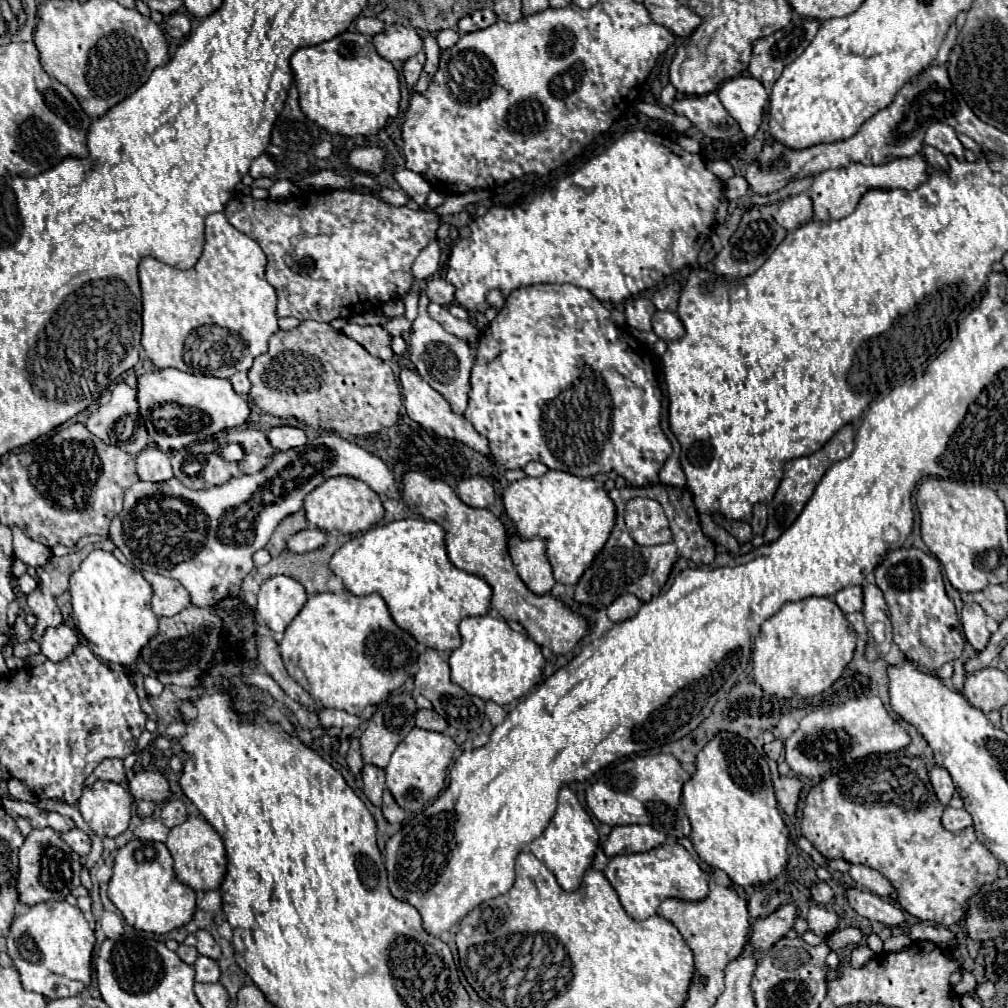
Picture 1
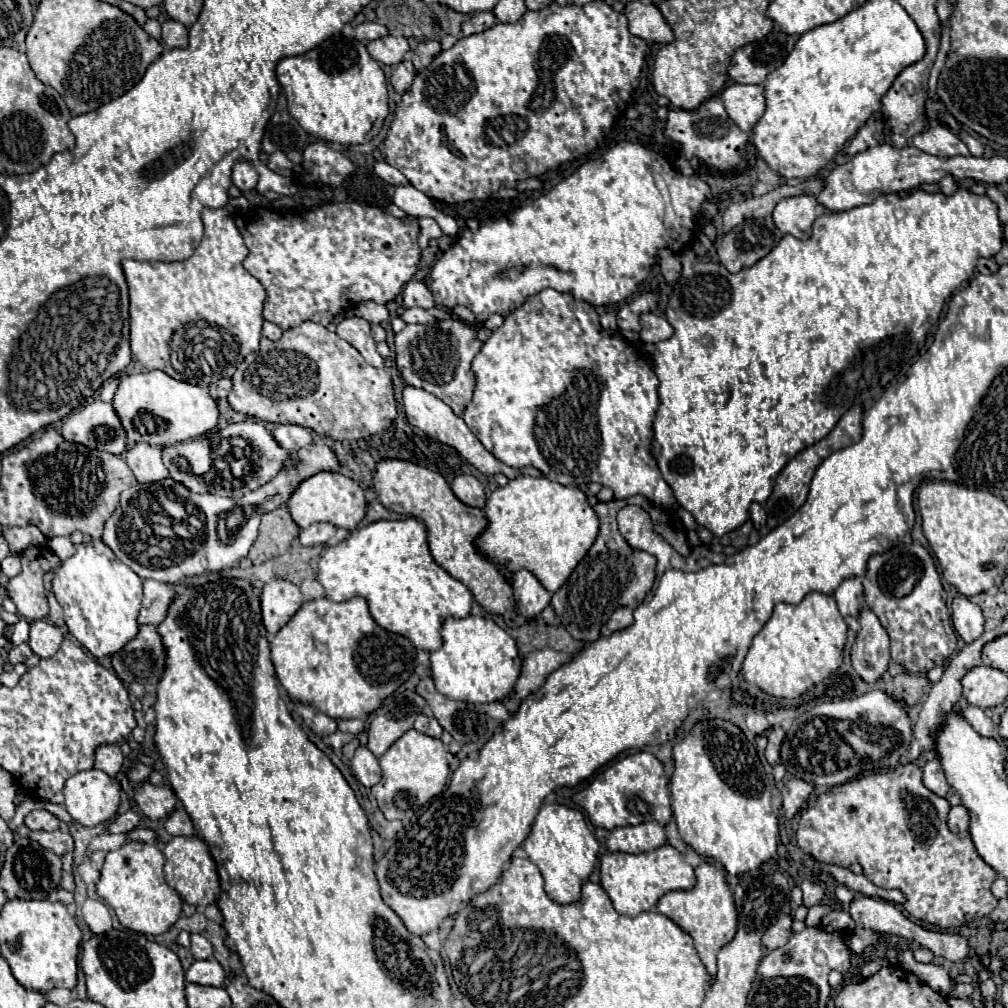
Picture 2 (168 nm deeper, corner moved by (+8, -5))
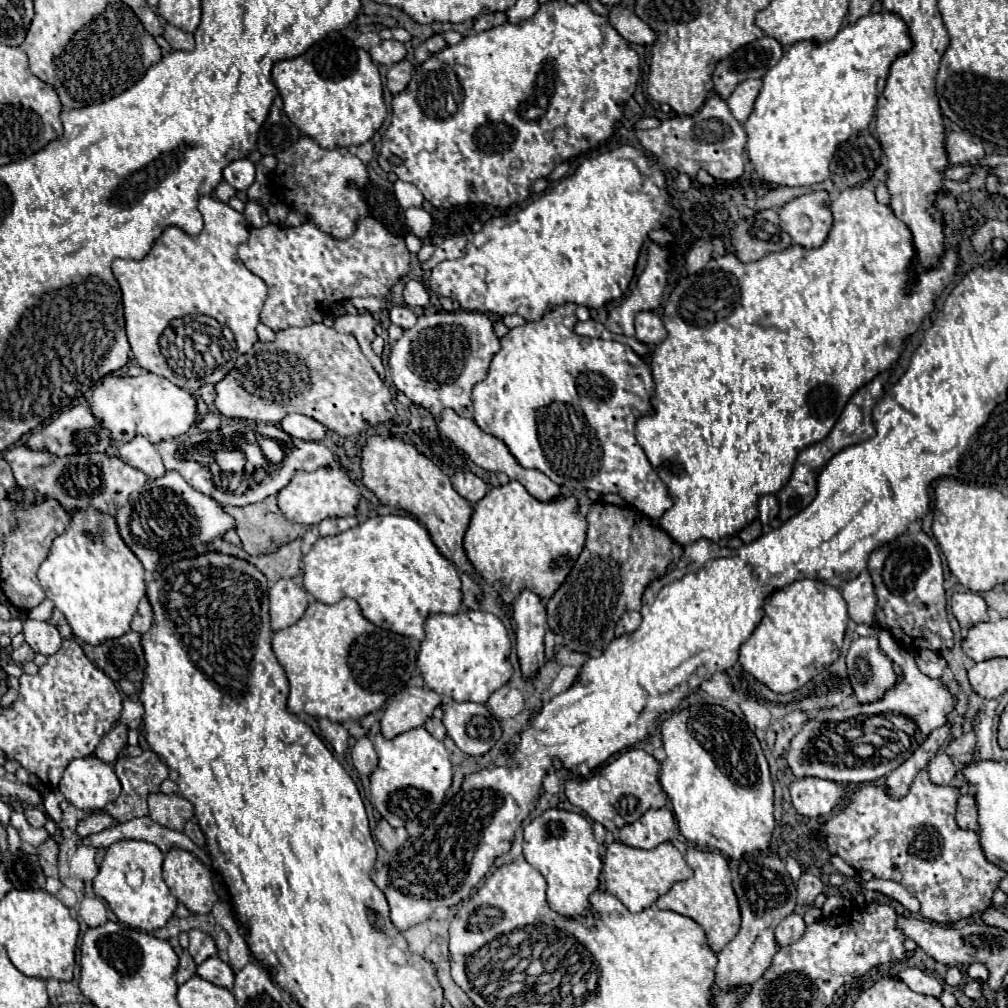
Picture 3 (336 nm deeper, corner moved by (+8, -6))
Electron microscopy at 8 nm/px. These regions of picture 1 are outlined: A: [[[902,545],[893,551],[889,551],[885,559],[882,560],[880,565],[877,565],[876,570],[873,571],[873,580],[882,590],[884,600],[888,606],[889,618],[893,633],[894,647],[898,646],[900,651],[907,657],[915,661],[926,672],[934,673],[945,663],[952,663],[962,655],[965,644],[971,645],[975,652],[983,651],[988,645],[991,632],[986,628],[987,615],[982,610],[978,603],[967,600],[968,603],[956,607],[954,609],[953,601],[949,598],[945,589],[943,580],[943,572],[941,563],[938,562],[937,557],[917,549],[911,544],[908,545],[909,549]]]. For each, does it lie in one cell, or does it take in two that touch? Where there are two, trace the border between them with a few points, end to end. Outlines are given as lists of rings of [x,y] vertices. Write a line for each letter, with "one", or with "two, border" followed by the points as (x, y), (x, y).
A: two, border (959, 609), (958, 619), (960, 621), (961, 633), (966, 642)

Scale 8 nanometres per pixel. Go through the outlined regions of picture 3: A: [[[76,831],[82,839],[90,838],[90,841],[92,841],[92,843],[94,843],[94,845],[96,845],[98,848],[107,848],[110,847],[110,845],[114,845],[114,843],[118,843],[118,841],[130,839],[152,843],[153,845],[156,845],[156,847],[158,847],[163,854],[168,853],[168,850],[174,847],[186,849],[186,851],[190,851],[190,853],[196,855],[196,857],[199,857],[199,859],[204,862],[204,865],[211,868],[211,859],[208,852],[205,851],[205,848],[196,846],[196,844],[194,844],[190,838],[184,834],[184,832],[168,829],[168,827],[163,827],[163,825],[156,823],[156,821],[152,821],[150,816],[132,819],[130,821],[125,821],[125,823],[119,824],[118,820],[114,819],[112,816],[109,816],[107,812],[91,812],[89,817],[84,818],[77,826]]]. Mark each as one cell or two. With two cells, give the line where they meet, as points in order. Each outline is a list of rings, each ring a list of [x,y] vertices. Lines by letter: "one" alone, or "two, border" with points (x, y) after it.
A: two, border (119, 824), (91, 834), (89, 837)

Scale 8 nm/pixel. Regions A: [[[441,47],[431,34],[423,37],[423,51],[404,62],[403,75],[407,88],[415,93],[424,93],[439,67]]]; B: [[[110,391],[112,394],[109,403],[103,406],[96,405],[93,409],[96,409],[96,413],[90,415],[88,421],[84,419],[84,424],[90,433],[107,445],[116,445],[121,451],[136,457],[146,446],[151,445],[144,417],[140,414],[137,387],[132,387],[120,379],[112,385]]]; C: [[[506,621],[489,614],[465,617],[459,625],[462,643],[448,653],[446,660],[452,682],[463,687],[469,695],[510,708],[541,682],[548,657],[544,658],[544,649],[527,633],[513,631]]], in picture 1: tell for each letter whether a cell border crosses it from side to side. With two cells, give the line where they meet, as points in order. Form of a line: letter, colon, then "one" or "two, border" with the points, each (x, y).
A: two, border (423, 51), (425, 61), (419, 78), (413, 84), (412, 92)
B: one
C: one

